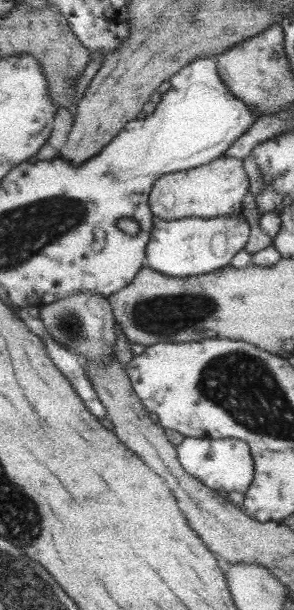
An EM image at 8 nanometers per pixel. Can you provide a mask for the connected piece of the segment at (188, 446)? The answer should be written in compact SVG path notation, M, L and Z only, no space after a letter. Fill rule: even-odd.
M184 437L176 447L178 462L208 488L243 493L250 486L254 466L248 445L244 441L235 438L195 439L194 437Z

